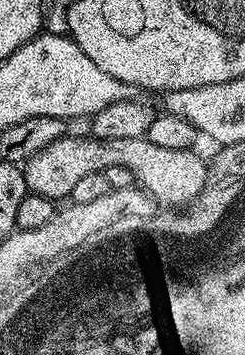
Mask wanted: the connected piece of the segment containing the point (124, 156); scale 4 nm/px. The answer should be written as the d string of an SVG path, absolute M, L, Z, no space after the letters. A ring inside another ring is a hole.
M64 136L53 140L49 148L41 148L22 167L23 179L28 191L40 194L52 200L71 198L73 188L81 179L90 174L106 172L109 168L125 168L131 173L136 183L146 190L163 208L186 208L198 198L207 183L208 163L202 162L195 155L194 149L174 150L161 148L150 142L146 136L134 138L71 138Z

